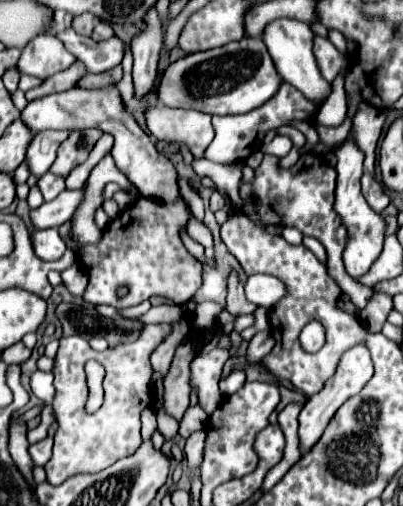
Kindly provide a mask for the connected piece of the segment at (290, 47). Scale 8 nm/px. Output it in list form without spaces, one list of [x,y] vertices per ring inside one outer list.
[[[277,19],[265,27],[261,37],[263,37],[263,43],[267,45],[267,51],[275,63],[275,69],[281,75],[281,79],[291,83],[295,89],[299,89],[305,99],[309,99],[311,103],[321,107],[331,93],[331,83],[321,77],[315,55],[311,51],[311,47],[313,47],[311,27],[297,19]]]

